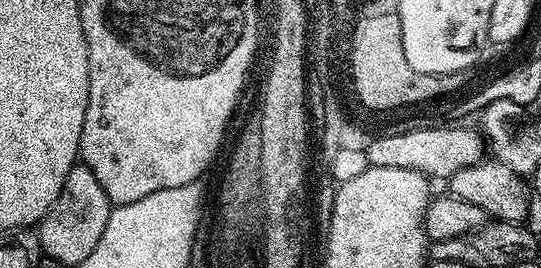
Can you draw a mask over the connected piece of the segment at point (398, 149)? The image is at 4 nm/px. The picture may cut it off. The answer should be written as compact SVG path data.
M448 124L431 129L412 129L403 135L375 139L366 150L369 167L415 169L432 179L449 180L457 172L461 172L461 168L480 162L485 154L482 133L478 129L466 130L463 126L465 125Z

